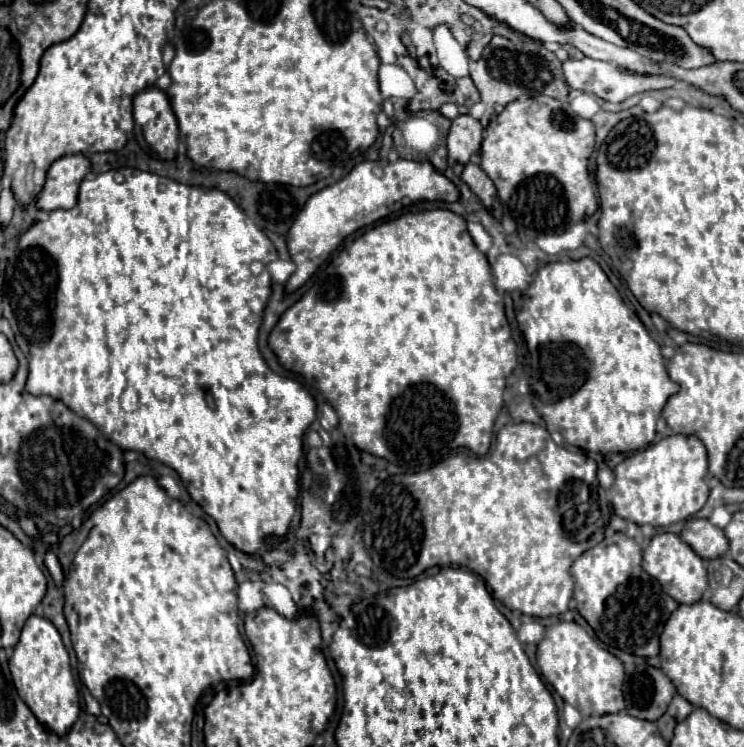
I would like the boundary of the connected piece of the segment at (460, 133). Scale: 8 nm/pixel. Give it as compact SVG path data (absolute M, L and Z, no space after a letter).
M462 114L452 120L450 134L446 138L448 158L460 164L468 164L470 156L480 150L482 144L482 124L470 114Z

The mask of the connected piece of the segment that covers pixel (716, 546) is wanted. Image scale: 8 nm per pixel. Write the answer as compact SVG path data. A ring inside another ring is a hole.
M690 518L680 532L680 538L704 560L720 558L728 552L728 540L720 528L710 524L708 520Z

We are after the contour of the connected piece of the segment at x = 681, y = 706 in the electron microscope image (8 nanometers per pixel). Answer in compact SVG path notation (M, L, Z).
M676 694L668 706L668 714L674 716L678 722L682 722L690 712L692 712L692 704L688 700L684 700L680 694Z

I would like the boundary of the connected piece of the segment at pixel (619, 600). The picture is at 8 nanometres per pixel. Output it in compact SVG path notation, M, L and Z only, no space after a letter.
M622 532L606 536L598 546L586 550L574 560L570 568L574 588L569 607L577 608L602 644L620 648L634 656L650 658L658 656L658 638L678 604L666 592L662 592L660 584L652 582L652 578L642 570L640 562L642 548L636 544L636 540Z

